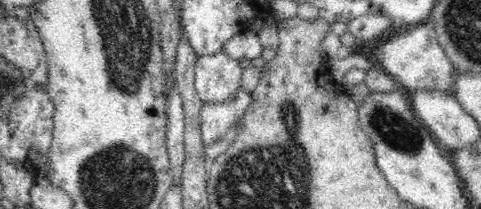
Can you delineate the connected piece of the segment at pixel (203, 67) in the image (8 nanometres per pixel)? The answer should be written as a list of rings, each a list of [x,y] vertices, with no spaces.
[[[219,51],[215,55],[203,55],[198,57],[194,71],[194,84],[196,93],[201,97],[203,104],[226,103],[234,99],[242,80],[241,67],[238,60],[231,59],[225,51]]]

